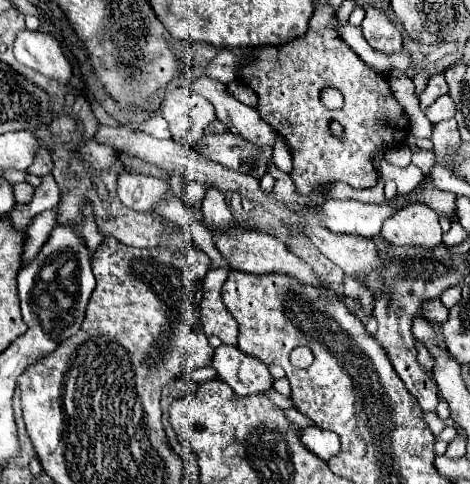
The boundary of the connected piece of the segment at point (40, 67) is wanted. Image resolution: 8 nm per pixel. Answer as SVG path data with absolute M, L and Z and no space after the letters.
M22 31L14 41L14 49L24 49L22 63L42 75L50 75L50 79L68 83L72 77L70 61L62 53L56 39L48 33Z

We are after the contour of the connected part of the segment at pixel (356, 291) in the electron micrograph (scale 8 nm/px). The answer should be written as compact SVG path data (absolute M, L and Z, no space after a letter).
M346 276L344 278L343 295L344 297L352 297L357 299L362 307L363 312L371 316L374 306L374 297L370 291L360 285L354 278Z

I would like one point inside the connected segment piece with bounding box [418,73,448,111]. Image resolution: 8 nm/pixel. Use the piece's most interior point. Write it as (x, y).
(436, 86)

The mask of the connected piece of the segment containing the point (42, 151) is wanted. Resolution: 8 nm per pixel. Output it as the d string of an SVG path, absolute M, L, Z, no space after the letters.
M40 147L38 151L36 151L36 155L34 155L34 163L28 167L28 173L34 173L34 175L38 175L38 177L42 177L42 175L46 175L46 173L50 173L52 171L52 159L50 159L50 153L48 153L48 149L46 147Z

